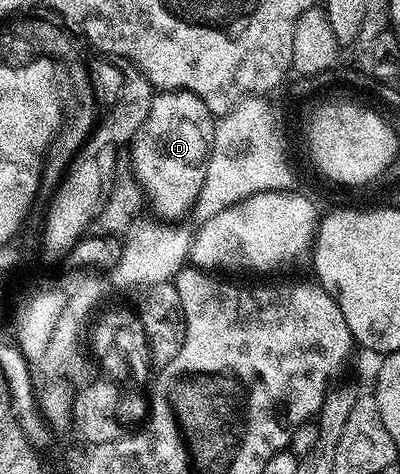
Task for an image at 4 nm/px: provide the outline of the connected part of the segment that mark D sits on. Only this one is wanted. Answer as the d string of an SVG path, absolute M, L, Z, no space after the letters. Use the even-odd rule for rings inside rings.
M178 90L158 91L154 95L151 110L147 110L147 120L143 122L143 126L139 126L127 148L133 176L145 195L148 207L153 207L154 217L165 222L177 222L188 208L192 209L196 205L203 186L205 166L209 163L209 150L213 146L214 127L213 113L207 110L207 106L203 106L203 102L195 94Z

